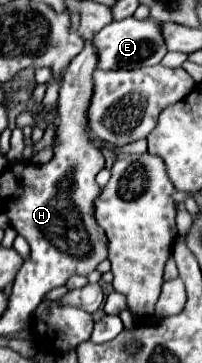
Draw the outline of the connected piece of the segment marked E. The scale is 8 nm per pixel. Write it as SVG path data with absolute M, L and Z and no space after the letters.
M134 17L112 21L94 37L94 47L98 55L98 69L138 69L148 65L158 65L166 55L166 43L162 41L162 33L158 33L158 23L152 19L138 21Z

